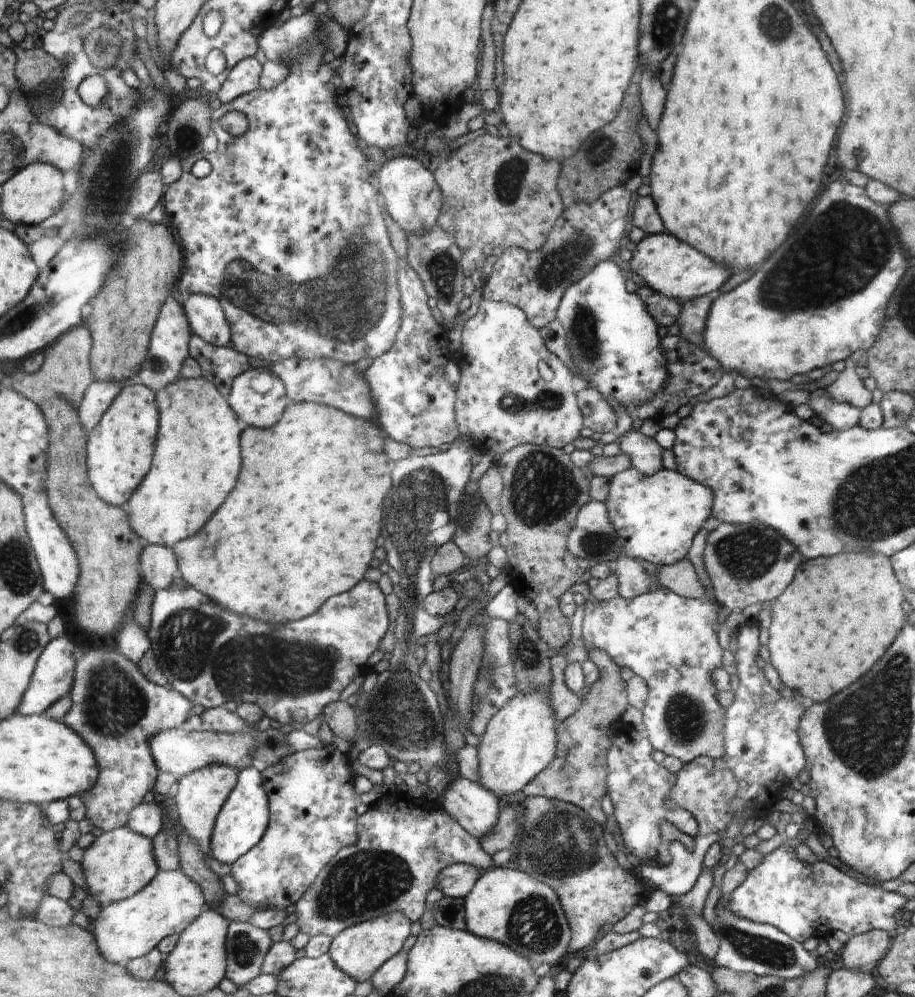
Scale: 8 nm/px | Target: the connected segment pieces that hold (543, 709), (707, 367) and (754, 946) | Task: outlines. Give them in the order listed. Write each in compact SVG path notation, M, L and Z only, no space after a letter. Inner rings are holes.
M550 688L530 694L518 692L490 720L476 747L480 760L480 785L496 797L522 791L537 778L557 756L557 726Z
M680 334L662 338L662 354L666 358L666 368L669 369L670 378L666 386L660 392L656 392L656 396L653 396L650 401L644 400L644 402L626 406L626 412L633 420L638 418L644 421L650 419L660 422L663 417L676 414L680 407L689 404L690 400L710 390L722 378L724 372L722 364L709 352L694 346Z
M742 862L724 873L719 890L720 898L716 903L714 924L710 926L716 937L720 939L718 952L714 962L735 972L744 972L758 976L778 976L778 978L800 978L810 974L821 964L816 953L800 945L796 940L782 933L778 928L767 923L754 923L744 918L738 918L727 908L727 900L736 888L746 880L747 869Z

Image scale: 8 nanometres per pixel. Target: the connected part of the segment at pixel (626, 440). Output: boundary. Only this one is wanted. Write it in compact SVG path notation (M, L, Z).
M630 430L616 442L620 444L622 453L626 453L629 457L631 467L636 472L650 476L663 468L663 450L653 438L644 436L638 430Z

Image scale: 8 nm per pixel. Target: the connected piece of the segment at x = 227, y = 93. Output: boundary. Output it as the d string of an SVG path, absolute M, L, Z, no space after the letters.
M255 57L243 59L237 67L230 69L229 79L216 95L218 102L224 105L240 96L255 94L260 89L263 71L264 66Z

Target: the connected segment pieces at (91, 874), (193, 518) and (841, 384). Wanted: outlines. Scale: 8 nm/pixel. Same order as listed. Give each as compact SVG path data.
M129 826L103 832L85 850L82 869L88 894L105 904L128 899L152 881L158 872L154 859L152 839L132 832Z
M203 377L196 379L178 378L170 388L164 388L162 392L158 392L158 404L162 404L162 432L158 432L158 456L154 456L154 472L150 472L150 476L146 476L146 484L142 484L142 492L138 492L138 496L134 496L134 500L130 500L130 524L134 524L134 528L138 528L138 537L141 538L143 543L146 543L145 552L142 552L142 576L144 583L150 586L154 591L164 590L174 582L174 574L178 572L176 566L177 558L172 554L172 548L176 542L181 543L180 540L196 534L210 518L212 514L222 506L222 502L226 500L226 496L230 494L230 490L236 484L238 472L240 472L240 428L238 428L238 420L236 414L232 412L232 408L228 406L226 398L216 390L214 384L204 380Z
M848 359L846 368L840 372L838 378L825 388L836 402L848 402L858 409L865 408L872 403L872 392L857 376L853 362Z

